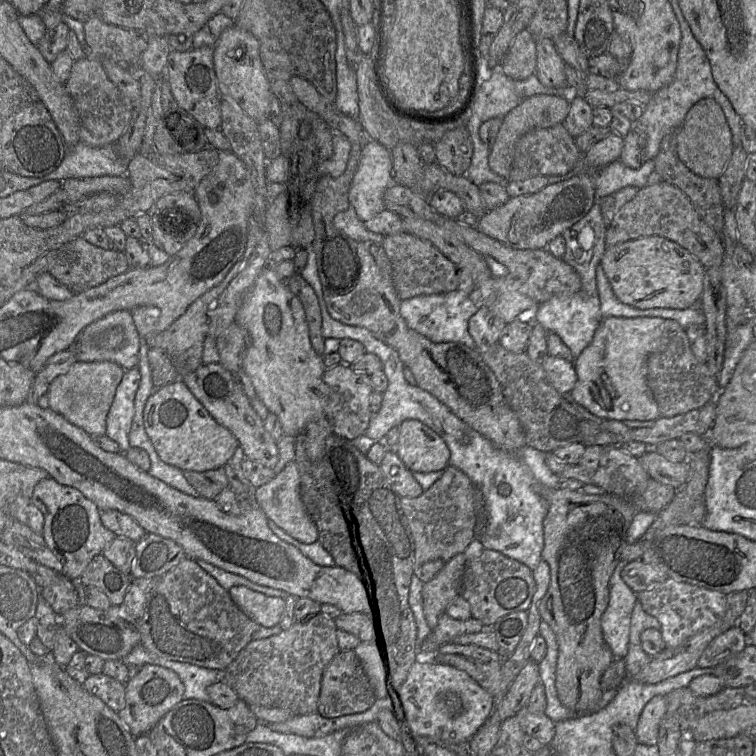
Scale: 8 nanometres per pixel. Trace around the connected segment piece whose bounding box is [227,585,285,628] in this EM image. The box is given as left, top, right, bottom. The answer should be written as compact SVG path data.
M241 585L227 591L232 601L258 625L271 628L279 623L285 608L283 598L267 596Z

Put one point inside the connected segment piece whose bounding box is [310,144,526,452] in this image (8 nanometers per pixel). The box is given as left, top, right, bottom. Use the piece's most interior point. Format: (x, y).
(356, 276)

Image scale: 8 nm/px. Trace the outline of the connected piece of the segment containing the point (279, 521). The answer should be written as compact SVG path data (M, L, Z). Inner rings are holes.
M294 461L289 462L282 471L267 483L253 490L253 497L267 518L296 540L311 544L318 539L318 531L309 517L300 495L300 475Z

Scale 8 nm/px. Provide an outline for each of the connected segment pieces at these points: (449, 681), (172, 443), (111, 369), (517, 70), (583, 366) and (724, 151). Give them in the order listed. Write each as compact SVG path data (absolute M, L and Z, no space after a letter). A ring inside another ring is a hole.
M424 656L410 670L403 694L405 724L412 736L469 744L494 710L494 697L467 672Z
M181 380L153 391L146 401L143 420L160 459L182 471L203 472L223 467L239 448L235 436L215 421Z
M110 361L74 363L66 374L56 377L48 387L49 407L92 437L105 435L106 417L125 370Z
M527 28L520 31L499 64L499 69L516 81L524 81L534 75L537 63L535 40Z
M607 317L602 320L591 343L574 360L577 381L571 398L592 414L612 420L656 421L659 408L647 383L647 360L664 330L665 319L660 317Z
M705 98L687 113L677 132L677 156L694 174L703 178L719 179L734 151L732 133L722 108L715 100Z

